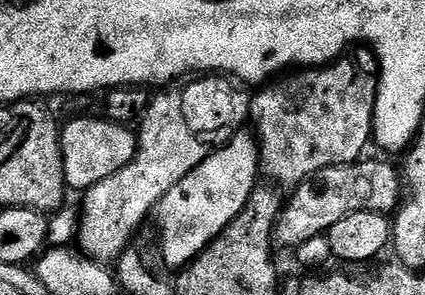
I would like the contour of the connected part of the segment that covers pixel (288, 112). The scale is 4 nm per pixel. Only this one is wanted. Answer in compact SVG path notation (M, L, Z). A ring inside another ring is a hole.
M369 49L359 50L362 51L359 52L358 58L343 56L325 66L299 69L294 72L298 74L292 75L291 78L279 77L263 85L259 89L263 90L251 97L252 118L253 121L258 121L256 137L260 143L260 166L265 177L266 174L270 177L267 179L283 187L297 188L301 182L307 181L326 166L357 162L367 153L366 145L372 142L372 135L376 130L380 62Z

